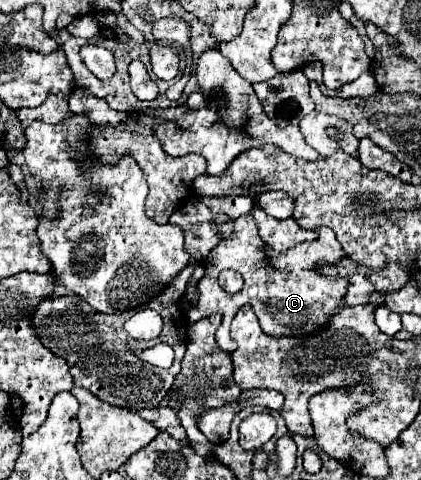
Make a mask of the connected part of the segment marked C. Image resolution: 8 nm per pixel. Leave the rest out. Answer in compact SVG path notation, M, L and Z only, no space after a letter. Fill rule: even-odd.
M246 213L244 217L238 217L233 222L231 236L220 242L219 250L210 251L208 259L204 261L206 273L198 285L198 293L200 293L198 307L188 311L186 315L188 321L194 323L212 313L222 313L224 321L216 331L216 341L218 341L218 347L228 353L236 349L236 343L230 337L230 323L232 323L232 317L238 313L238 309L244 305L252 305L262 331L272 337L302 337L324 329L324 325L328 325L328 317L332 317L336 309L344 307L342 299L346 293L346 281L344 279L324 281L324 275L316 271L316 265L318 263L334 265L344 257L344 249L336 241L332 229L322 227L322 229L316 229L316 233L320 235L318 241L298 243L296 247L284 253L276 253L260 239L258 227L254 225L254 219L250 213ZM222 269L234 269L244 275L244 289L240 293L230 295L220 289L218 279L214 277L218 277Z

